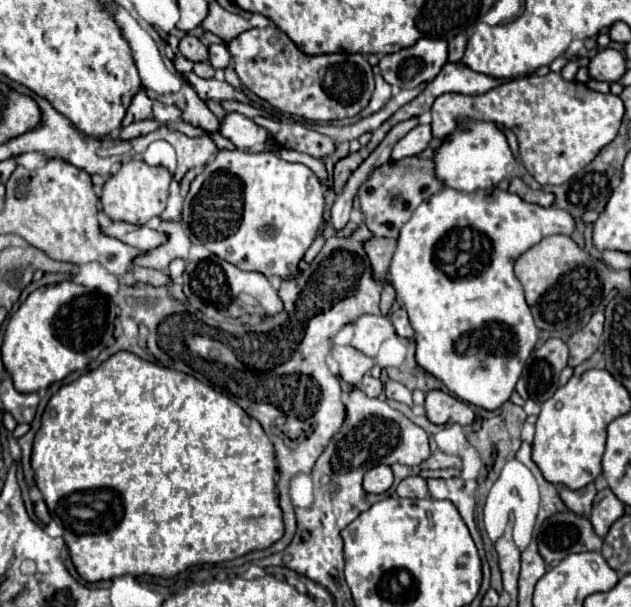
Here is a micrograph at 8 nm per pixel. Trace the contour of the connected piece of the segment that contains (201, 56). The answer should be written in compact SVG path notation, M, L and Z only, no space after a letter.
M185 34L179 42L179 50L181 54L191 60L191 62L207 62L209 60L209 50L207 46L193 34Z

